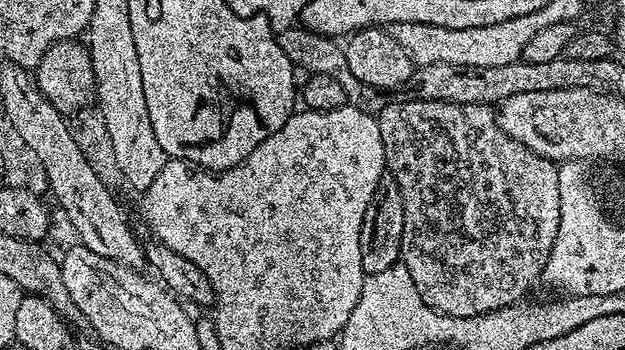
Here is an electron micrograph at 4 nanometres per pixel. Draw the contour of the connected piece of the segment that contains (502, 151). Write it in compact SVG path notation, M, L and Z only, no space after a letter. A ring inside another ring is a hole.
M411 97L410 102L387 101L386 106L377 114L380 140L384 140L384 156L389 177L394 179L400 188L400 196L404 200L404 236L402 237L401 262L412 272L412 284L416 284L416 292L420 292L420 300L428 304L436 312L453 318L467 318L491 314L505 306L521 303L522 298L534 286L537 278L543 277L550 259L552 248L556 244L556 232L560 228L560 180L558 166L550 159L532 152L524 144L512 140L502 131L498 123L498 115L493 105L456 104L455 102L437 102Z

